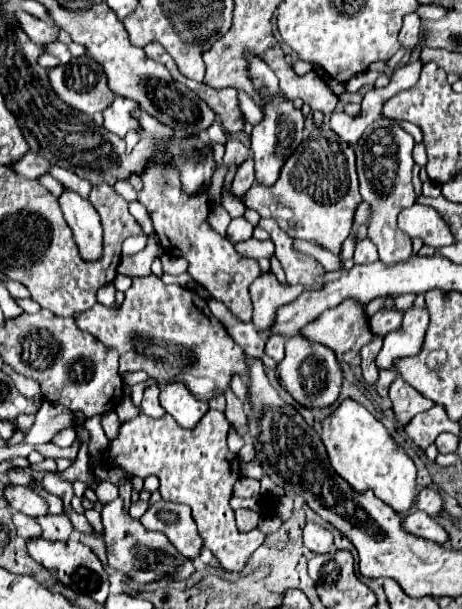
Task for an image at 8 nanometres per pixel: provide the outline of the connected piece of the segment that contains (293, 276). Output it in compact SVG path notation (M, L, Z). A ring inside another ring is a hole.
M260 218L258 228L264 228L270 234L270 240L276 244L276 258L280 260L286 282L288 284L302 284L306 288L320 288L324 268L312 258L292 248L292 238L284 234L284 230L272 218Z

